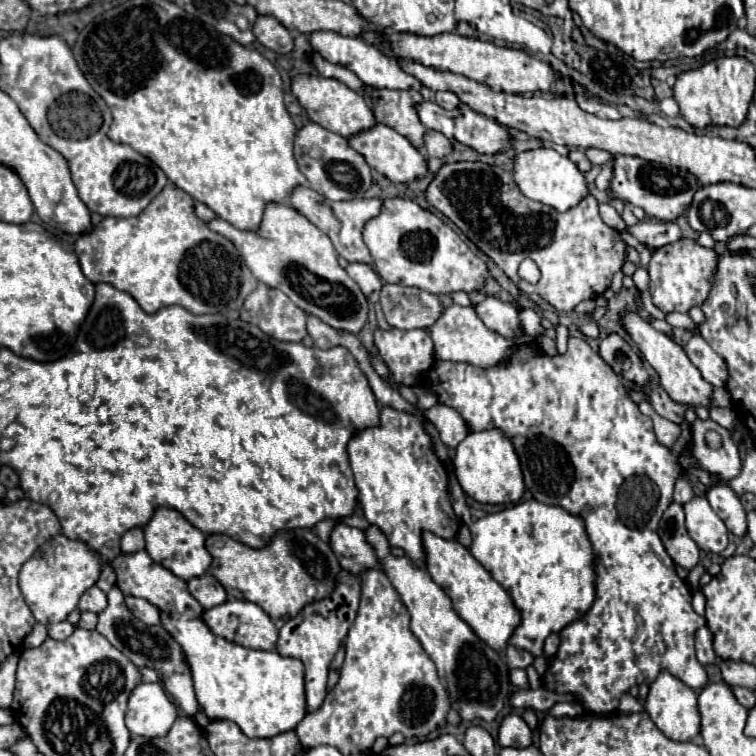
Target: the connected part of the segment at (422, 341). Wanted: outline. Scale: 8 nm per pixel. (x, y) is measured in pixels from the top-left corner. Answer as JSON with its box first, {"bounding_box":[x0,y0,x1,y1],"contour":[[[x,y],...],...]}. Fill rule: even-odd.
{"bounding_box":[374,330,434,384],"contour":[[[376,330],[374,342],[396,384],[426,384],[424,372],[434,364],[434,344],[424,330]]]}

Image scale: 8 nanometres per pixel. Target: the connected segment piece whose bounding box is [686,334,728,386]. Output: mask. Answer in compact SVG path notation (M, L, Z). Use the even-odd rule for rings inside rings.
M694 334L686 344L688 358L702 370L704 378L714 386L724 386L728 380L728 370L724 360L706 344L706 340Z

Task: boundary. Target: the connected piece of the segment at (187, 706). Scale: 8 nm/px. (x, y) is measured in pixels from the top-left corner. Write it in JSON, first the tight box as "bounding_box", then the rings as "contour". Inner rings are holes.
{"bounding_box":[96,586,200,716],"contour":[[[114,586],[108,592],[108,606],[104,612],[98,614],[98,626],[96,630],[114,646],[118,648],[124,656],[128,656],[138,668],[148,666],[154,668],[160,676],[160,682],[164,684],[166,692],[172,694],[172,698],[176,700],[176,704],[188,714],[194,716],[196,712],[200,712],[200,704],[196,700],[194,694],[194,682],[192,682],[192,674],[190,674],[190,666],[182,654],[180,644],[164,630],[164,626],[146,626],[144,622],[136,620],[128,608],[124,608],[124,594],[120,592],[118,586]]]}

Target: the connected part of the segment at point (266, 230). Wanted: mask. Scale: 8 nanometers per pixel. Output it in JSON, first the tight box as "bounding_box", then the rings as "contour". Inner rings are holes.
{"bounding_box":[208,200,368,334],"contour":[[[288,200],[266,204],[258,230],[238,230],[222,218],[208,222],[208,228],[228,238],[242,254],[246,266],[258,282],[282,290],[304,312],[318,316],[336,330],[358,334],[368,320],[368,300],[358,284],[338,264],[338,254],[330,238],[308,218],[300,216]]]}

